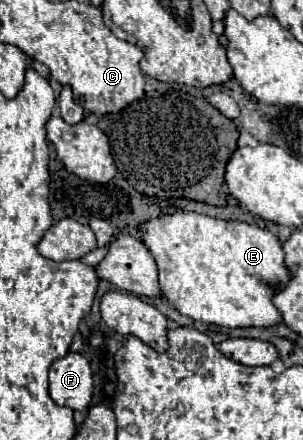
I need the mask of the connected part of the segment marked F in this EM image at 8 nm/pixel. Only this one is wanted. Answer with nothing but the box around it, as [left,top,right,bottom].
[49,354,93,412]

